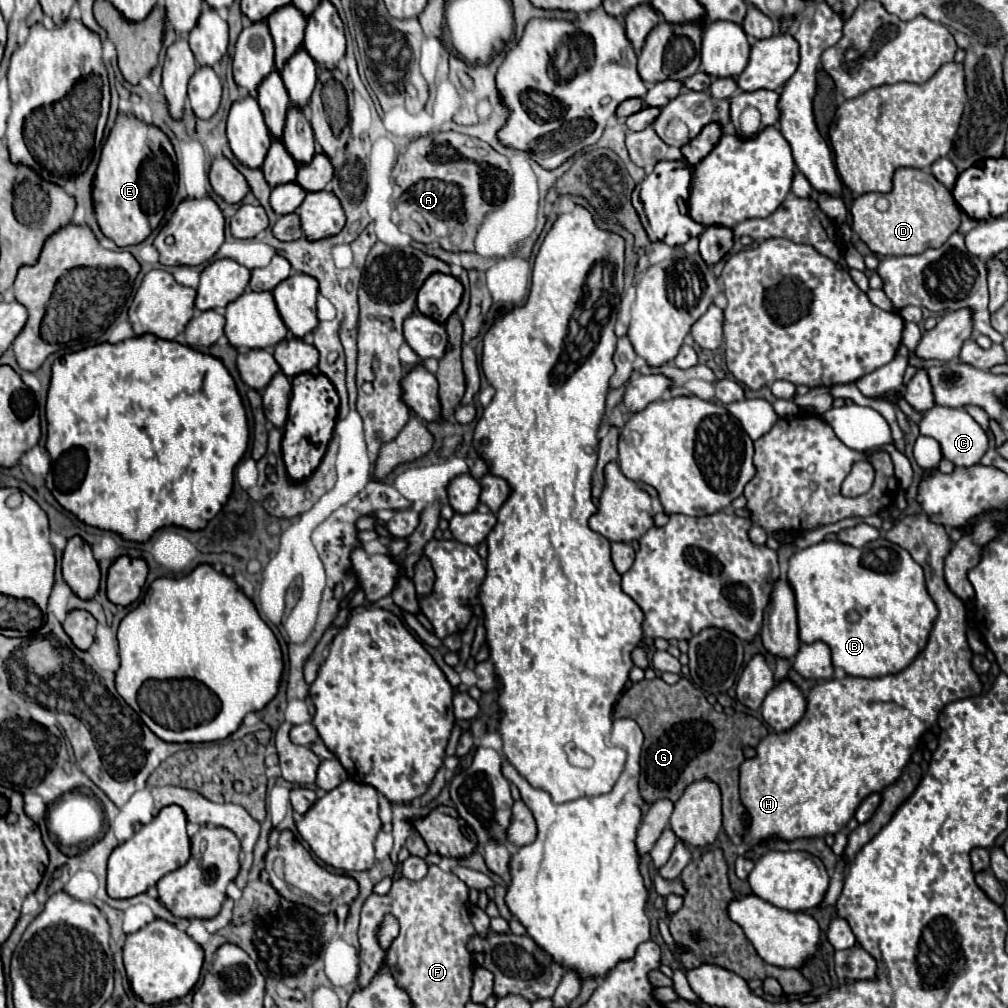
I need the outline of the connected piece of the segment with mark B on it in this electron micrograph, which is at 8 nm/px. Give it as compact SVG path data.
M887 539L861 549L839 541L815 543L789 559L787 579L797 599L799 639L803 643L827 643L833 653L833 665L841 667L847 675L885 677L903 671L925 649L933 621L937 619L937 607L927 593L921 565L903 547Z

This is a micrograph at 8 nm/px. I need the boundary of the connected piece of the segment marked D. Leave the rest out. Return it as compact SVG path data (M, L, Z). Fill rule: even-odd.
M901 167L893 177L893 191L885 197L891 201L887 211L875 207L879 193L865 193L851 205L853 231L879 255L917 255L929 247L941 247L951 233L961 225L961 207L955 203L951 191L943 187L931 173L921 169Z

